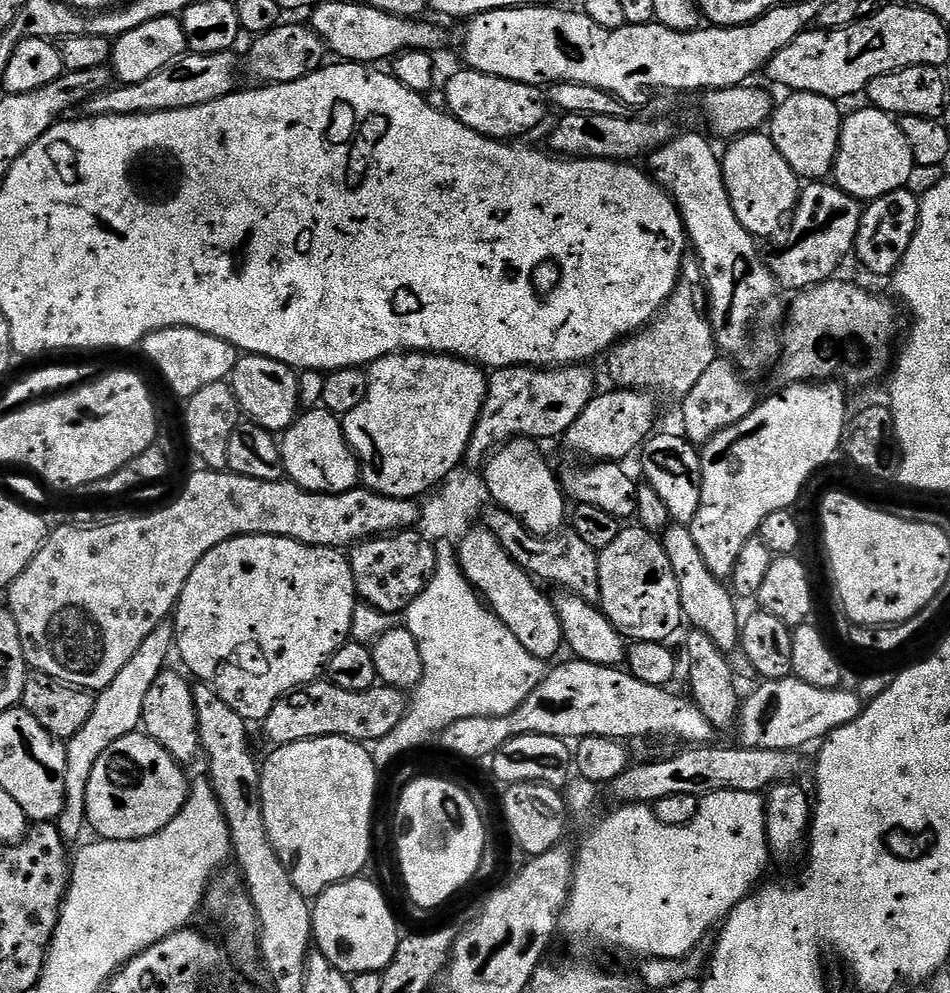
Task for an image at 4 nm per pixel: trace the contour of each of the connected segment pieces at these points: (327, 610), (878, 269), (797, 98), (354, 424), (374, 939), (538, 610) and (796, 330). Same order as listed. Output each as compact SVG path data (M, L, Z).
M236 536L233 540L222 542L214 546L194 566L190 578L186 578L186 586L178 598L174 609L174 648L180 652L180 660L185 664L193 677L200 679L201 685L212 688L234 714L238 714L246 722L263 722L270 714L274 702L282 698L286 693L292 692L303 684L313 683L316 676L325 671L330 657L340 649L343 644L349 643L352 635L352 614L356 609L358 597L356 595L356 583L352 573L351 559L338 548L316 548L313 544L304 544L301 540L291 540L281 536Z
M907 190L891 192L871 201L860 213L854 247L855 259L860 259L860 264L866 271L873 272L876 276L891 277L902 262L906 250L910 250L919 217L920 197Z
M794 92L785 97L781 104L779 101L775 105L766 125L767 135L771 136L778 154L782 154L801 181L827 181L833 175L840 149L841 105L835 100L809 92Z
M427 352L383 356L370 365L367 374L366 398L362 398L360 405L342 420L344 436L360 461L363 487L390 498L416 500L431 493L451 472L461 467L472 431L486 402L488 376L481 365L470 360Z
M364 879L343 880L341 884L330 886L321 896L315 897L312 904L312 938L315 951L321 952L339 972L345 974L383 973L390 966L402 939L402 931L396 925L396 916L392 913L383 890L374 881Z
M473 527L464 535L464 540L458 545L458 559L468 583L508 627L510 634L514 634L514 638L518 638L518 642L522 642L522 646L534 654L534 658L548 662L551 656L559 654L560 648L562 652L565 647L564 631L556 617L553 601L547 600L540 593L541 585L512 561L510 554L502 550L502 546L488 533L487 528Z
M841 278L806 288L786 308L778 369L788 382L839 382L849 389L872 384L893 367L896 308Z

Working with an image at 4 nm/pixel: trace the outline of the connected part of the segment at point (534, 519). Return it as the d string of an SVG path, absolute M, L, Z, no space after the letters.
M519 436L501 444L482 465L488 499L497 508L504 508L514 518L521 520L535 536L545 538L557 535L566 524L566 497L557 475L540 453L541 445L527 436Z

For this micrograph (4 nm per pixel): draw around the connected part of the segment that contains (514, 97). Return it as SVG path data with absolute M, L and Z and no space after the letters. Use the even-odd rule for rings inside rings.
M463 70L456 72L448 80L444 88L444 100L447 111L458 122L462 122L470 130L478 134L488 136L492 140L511 141L513 138L524 138L527 132L532 132L544 120L544 115L550 112L550 105L546 99L546 92L543 87L535 84L523 84L497 76L484 76L481 72Z

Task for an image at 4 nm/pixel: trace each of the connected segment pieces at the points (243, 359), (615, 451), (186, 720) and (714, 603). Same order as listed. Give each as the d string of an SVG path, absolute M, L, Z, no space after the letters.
M251 354L241 355L231 374L230 383L241 413L251 423L273 434L283 433L284 429L296 421L301 411L297 373L277 360Z
M611 390L593 395L592 401L574 418L574 426L565 432L562 440L568 443L572 452L589 456L592 462L624 462L628 455L635 453L649 436L653 435L652 423L656 420L653 397L647 392Z
M165 670L154 678L154 684L150 690L146 690L146 700L142 702L140 723L144 735L158 742L158 746L166 749L174 759L187 762L201 751L200 727L196 713L196 693L193 685L188 685L189 677L183 671L180 672Z
M669 525L662 534L662 543L678 582L685 621L690 622L695 631L706 634L726 654L732 653L732 650L734 652L739 647L735 599L731 591L716 576L710 574L698 546L694 545L691 529L687 525Z

